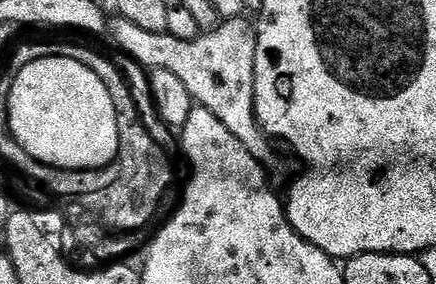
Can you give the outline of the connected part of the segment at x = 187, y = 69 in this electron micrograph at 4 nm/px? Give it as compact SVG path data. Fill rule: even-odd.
M120 18L114 19L114 21L114 24L113 21L111 24L111 32L113 28L113 36L117 39L118 46L131 59L138 60L145 67L145 70L154 68L171 70L171 74L175 74L175 78L179 78L179 82L183 82L183 86L187 86L193 101L200 107L211 110L211 114L215 114L215 118L219 118L219 122L223 122L223 126L227 126L227 130L231 130L231 134L235 134L235 138L239 138L239 142L243 142L243 146L247 146L249 153L262 166L269 166L273 160L274 141L262 131L261 125L257 121L255 108L257 29L252 23L248 24L245 18L227 20L218 23L213 31L206 31L196 40L184 40L168 34L151 34L148 30L142 30L140 26L131 26L131 22Z

